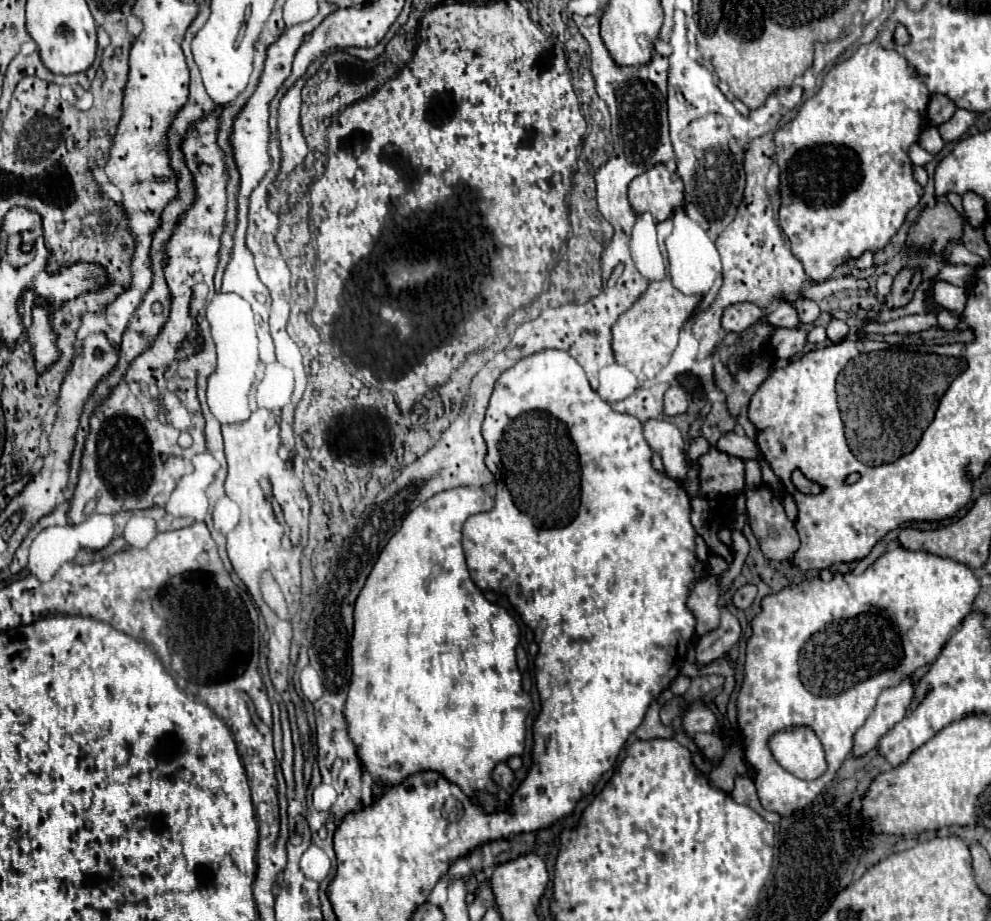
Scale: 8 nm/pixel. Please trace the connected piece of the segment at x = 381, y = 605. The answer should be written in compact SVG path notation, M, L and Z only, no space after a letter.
M460 486L446 492L440 492L432 498L428 498L424 504L414 508L402 522L402 528L390 538L386 548L382 550L378 562L374 564L358 600L354 606L354 636L352 636L352 680L348 690L348 700L344 706L344 716L348 722L348 734L352 742L358 746L358 756L362 760L362 766L370 772L370 776L378 782L386 784L398 784L406 776L420 772L420 770L436 770L442 776L446 776L450 782L458 784L466 794L474 794L474 790L488 790L494 792L496 786L490 778L492 768L498 762L508 760L510 756L520 756L524 752L524 736L526 736L526 716L532 706L530 696L522 690L522 678L520 670L516 666L516 644L520 638L520 630L516 620L502 608L484 598L484 594L476 588L472 582L464 552L462 552L462 526L468 520L468 516L478 512L488 512L494 506L494 498L486 494L484 488L476 486Z

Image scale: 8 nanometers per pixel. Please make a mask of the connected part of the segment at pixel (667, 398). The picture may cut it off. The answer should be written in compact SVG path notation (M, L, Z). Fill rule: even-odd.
M680 386L668 388L664 394L664 414L666 416L678 416L684 414L688 408L689 396Z

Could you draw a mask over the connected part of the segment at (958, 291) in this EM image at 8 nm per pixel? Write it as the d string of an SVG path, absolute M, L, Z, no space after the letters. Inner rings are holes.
M936 282L934 300L940 308L946 308L959 317L966 306L966 290L960 286L954 286L950 282Z

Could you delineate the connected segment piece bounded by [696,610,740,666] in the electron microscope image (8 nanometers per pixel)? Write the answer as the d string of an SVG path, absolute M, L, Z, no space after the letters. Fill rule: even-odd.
M722 610L722 620L716 630L710 634L700 636L696 644L696 666L706 666L720 656L724 656L732 644L736 644L740 638L740 624L738 620L728 612Z

